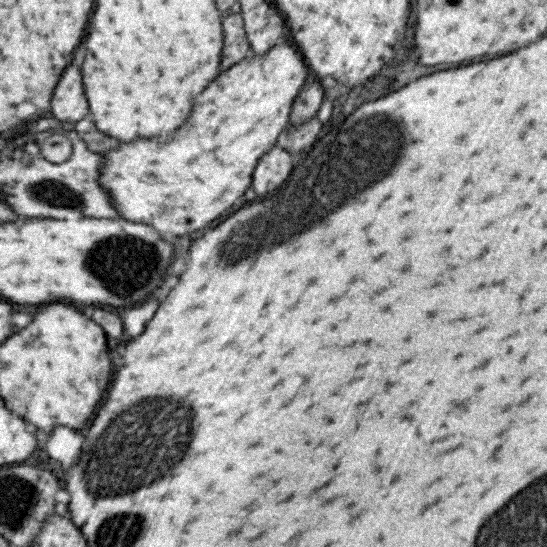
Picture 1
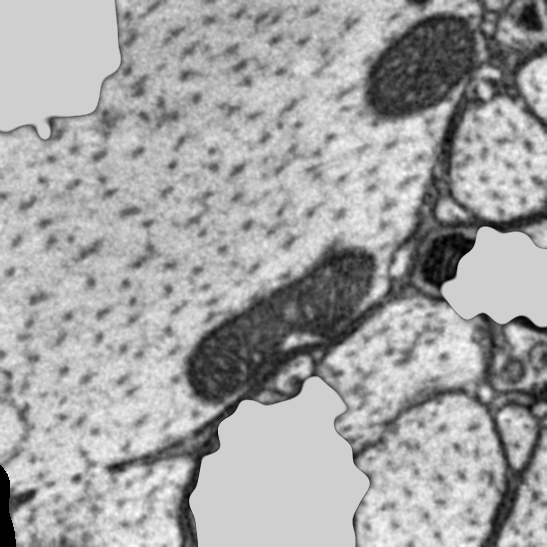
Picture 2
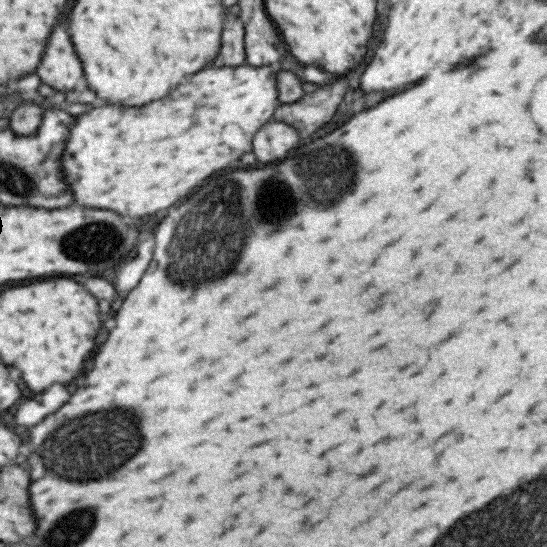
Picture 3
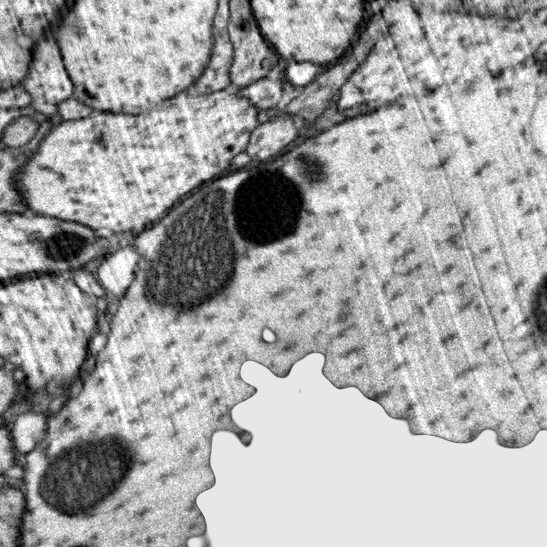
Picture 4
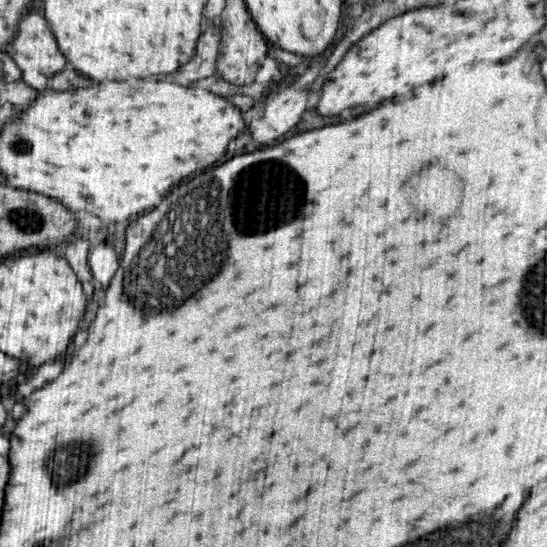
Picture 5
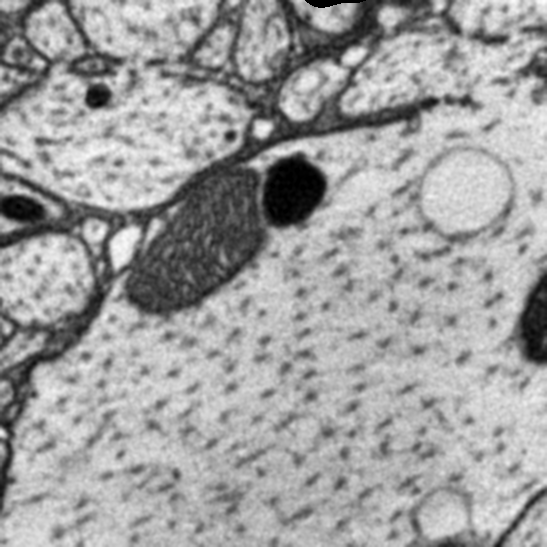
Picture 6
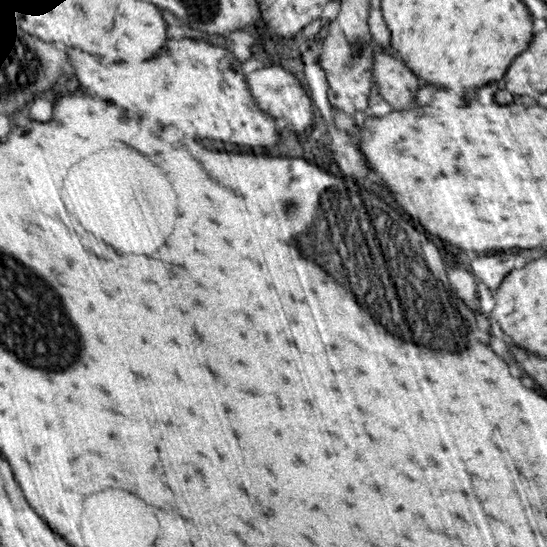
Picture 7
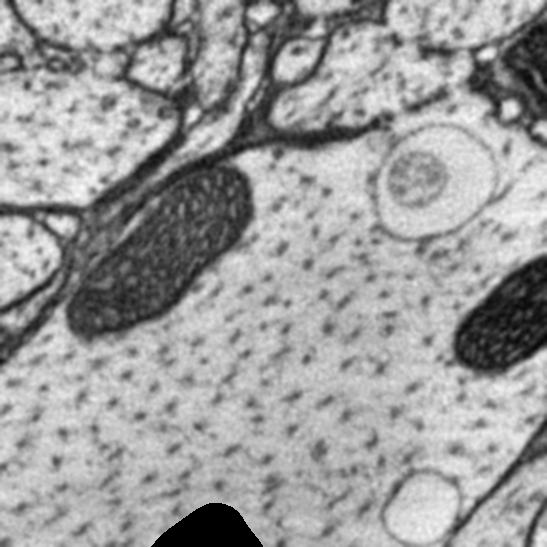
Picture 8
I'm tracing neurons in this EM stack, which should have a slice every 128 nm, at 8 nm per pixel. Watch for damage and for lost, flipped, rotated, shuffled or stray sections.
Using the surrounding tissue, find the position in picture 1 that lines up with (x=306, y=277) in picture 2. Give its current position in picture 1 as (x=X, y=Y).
(x=254, y=258)

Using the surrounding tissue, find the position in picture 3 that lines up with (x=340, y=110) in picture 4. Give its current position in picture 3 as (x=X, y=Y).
(x=347, y=107)

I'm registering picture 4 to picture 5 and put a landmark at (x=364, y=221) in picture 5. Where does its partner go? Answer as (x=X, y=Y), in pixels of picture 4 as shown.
(x=359, y=235)

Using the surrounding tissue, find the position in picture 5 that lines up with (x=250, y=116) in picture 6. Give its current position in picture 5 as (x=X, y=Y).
(x=222, y=124)

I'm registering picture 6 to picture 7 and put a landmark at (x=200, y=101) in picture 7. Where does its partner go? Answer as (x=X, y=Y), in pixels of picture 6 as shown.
(x=394, y=83)

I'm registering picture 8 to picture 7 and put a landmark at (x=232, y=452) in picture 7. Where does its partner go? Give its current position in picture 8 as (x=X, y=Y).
(x=314, y=433)

